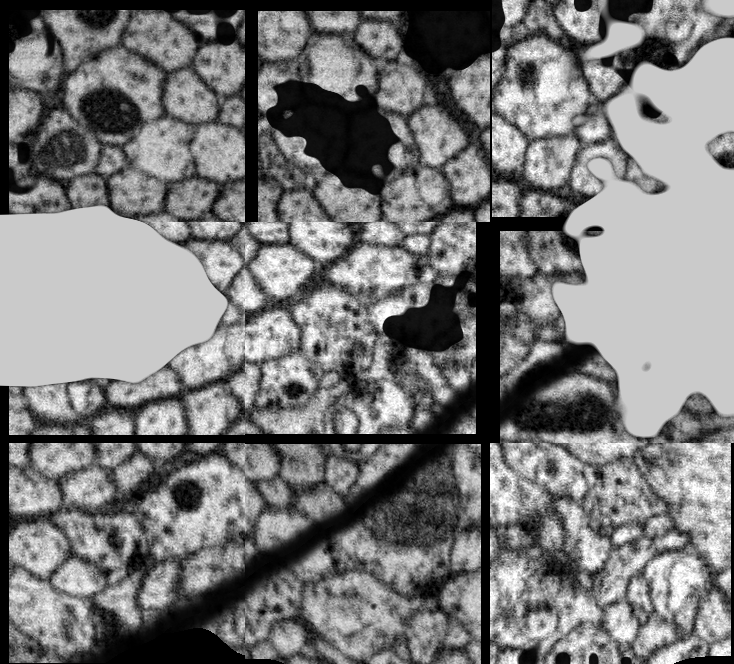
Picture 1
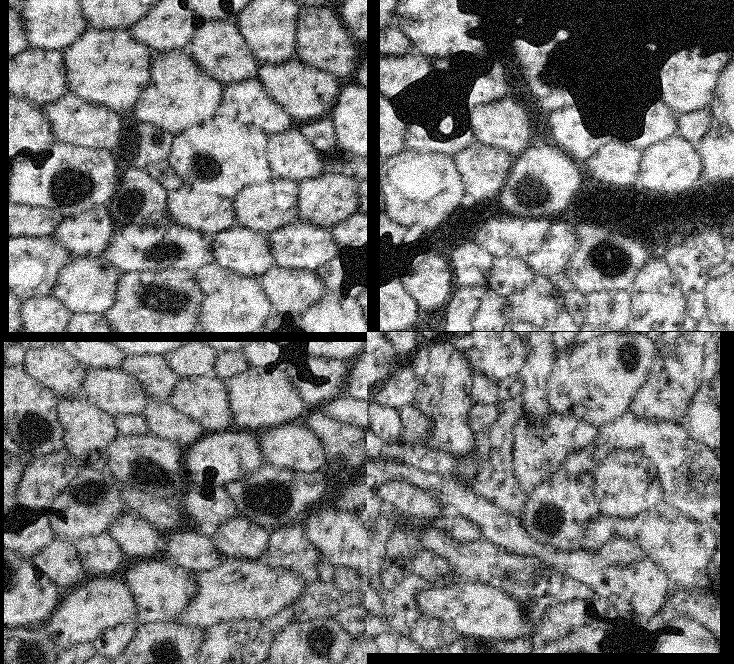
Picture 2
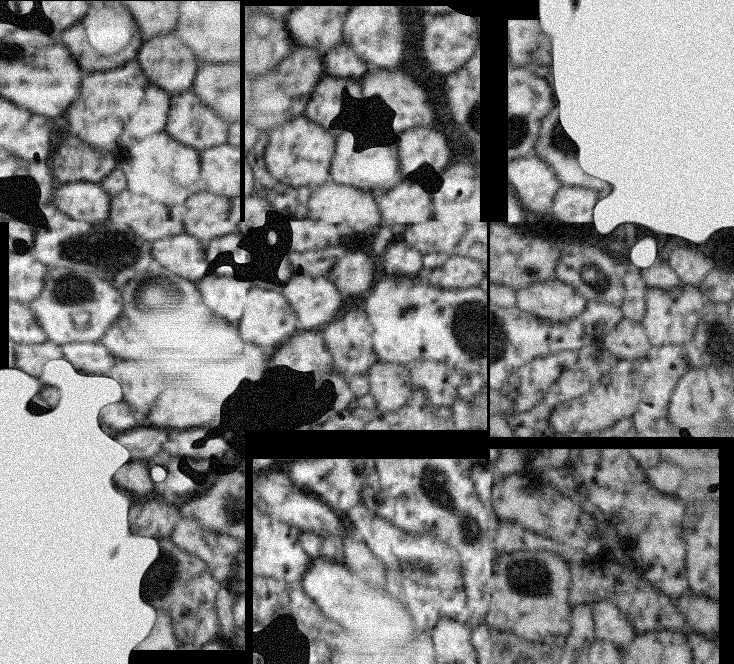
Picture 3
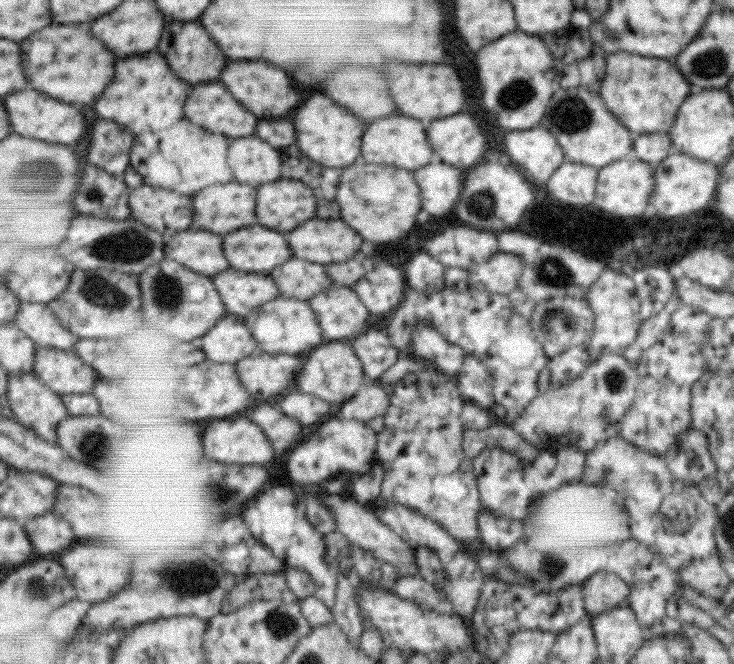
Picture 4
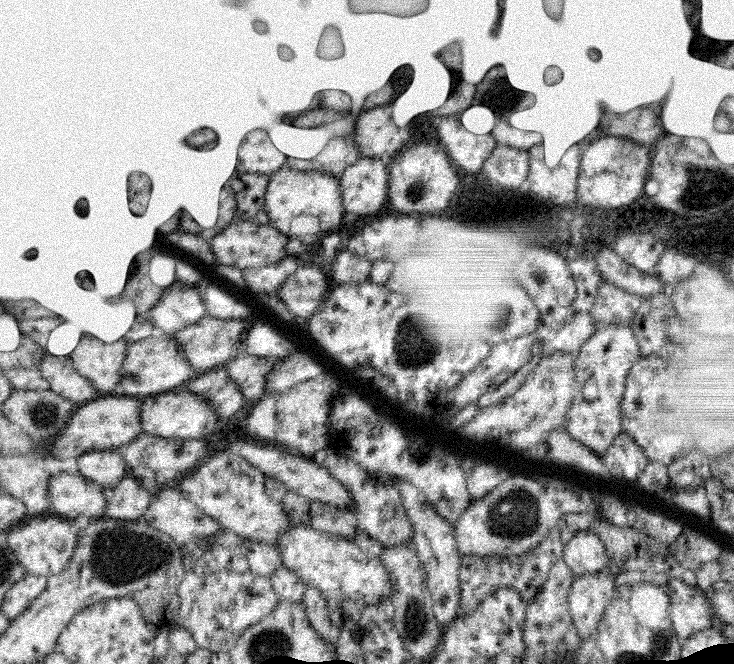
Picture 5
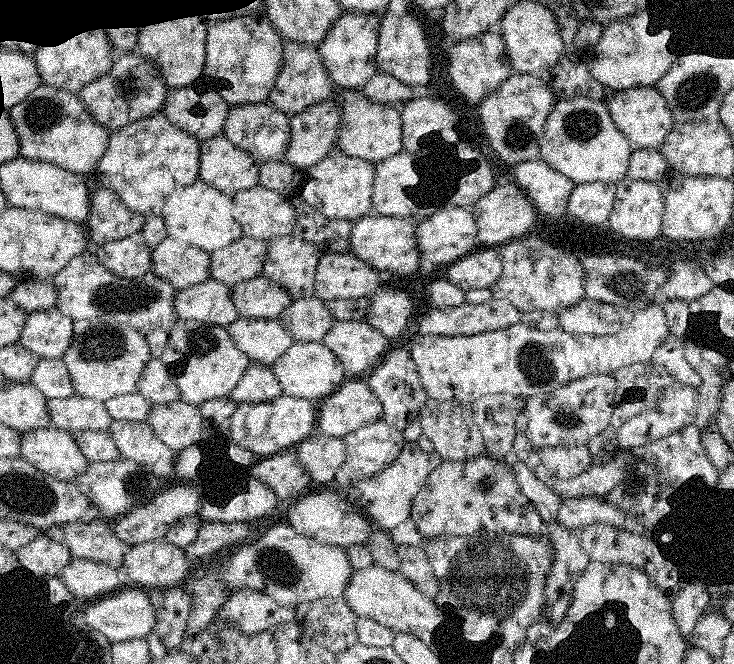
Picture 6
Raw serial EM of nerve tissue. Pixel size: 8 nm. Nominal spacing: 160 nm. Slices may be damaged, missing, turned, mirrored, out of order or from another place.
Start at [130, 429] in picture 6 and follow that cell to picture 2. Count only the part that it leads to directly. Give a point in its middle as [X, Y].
[164, 422]

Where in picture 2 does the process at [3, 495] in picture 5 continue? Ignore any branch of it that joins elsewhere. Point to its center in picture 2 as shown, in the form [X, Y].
[100, 554]

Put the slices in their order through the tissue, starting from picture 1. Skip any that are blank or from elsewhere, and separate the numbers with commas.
1, 6, 3, 5, 4, 2

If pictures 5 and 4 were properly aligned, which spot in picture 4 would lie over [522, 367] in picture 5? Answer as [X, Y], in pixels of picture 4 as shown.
[584, 371]

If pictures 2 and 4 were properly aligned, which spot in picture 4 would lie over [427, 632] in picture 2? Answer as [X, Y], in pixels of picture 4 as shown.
[397, 651]

